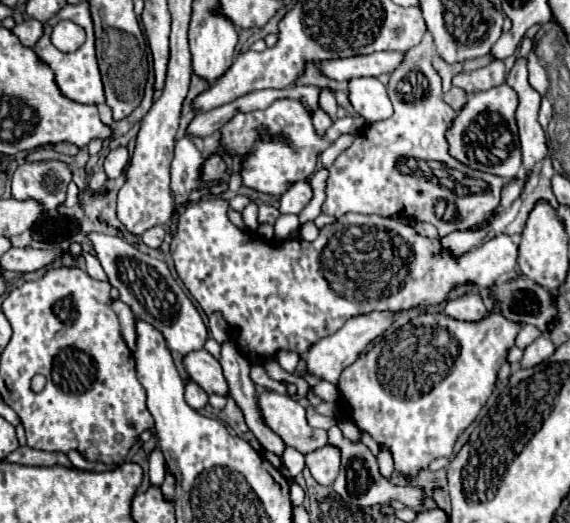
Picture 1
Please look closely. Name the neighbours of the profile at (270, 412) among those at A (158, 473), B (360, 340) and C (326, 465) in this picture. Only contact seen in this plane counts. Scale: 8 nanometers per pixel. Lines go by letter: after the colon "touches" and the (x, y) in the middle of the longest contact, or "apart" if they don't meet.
A: apart
B: apart
C: touches (317, 448)

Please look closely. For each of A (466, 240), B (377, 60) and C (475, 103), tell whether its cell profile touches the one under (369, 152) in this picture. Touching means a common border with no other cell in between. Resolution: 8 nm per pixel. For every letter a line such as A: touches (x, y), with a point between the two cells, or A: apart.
A: touches (465, 230)
B: touches (397, 67)
C: touches (464, 163)

